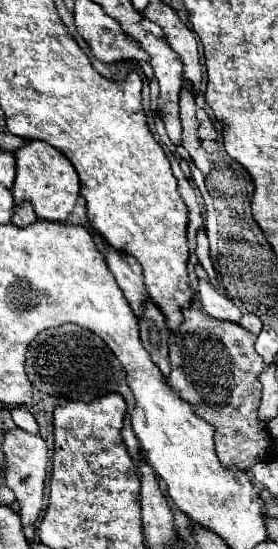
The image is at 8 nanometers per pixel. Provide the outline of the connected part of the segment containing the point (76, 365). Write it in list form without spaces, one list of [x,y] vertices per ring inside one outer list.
[[[66,323],[66,325],[60,325],[56,329],[42,331],[28,347],[26,375],[38,391],[50,393],[56,397],[64,397],[64,399],[78,399],[78,401],[88,403],[94,397],[106,395],[110,391],[120,393],[128,405],[128,409],[126,409],[126,433],[122,433],[122,439],[128,447],[132,459],[136,463],[142,461],[140,443],[138,443],[138,439],[132,431],[132,425],[130,425],[130,415],[132,415],[130,411],[134,407],[132,391],[126,385],[126,375],[124,375],[120,361],[114,357],[110,347],[98,335],[94,335],[92,331],[88,331],[80,325],[74,325],[74,323]]]

